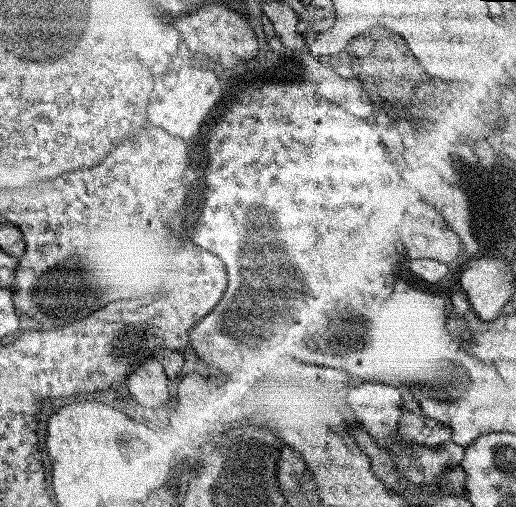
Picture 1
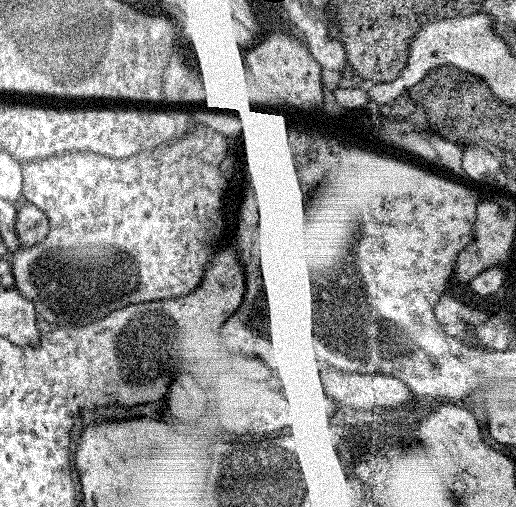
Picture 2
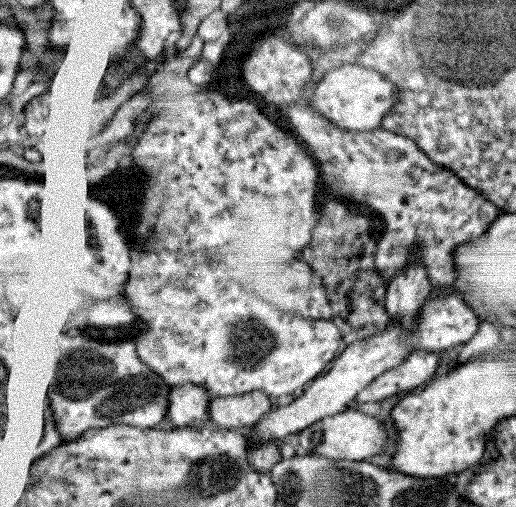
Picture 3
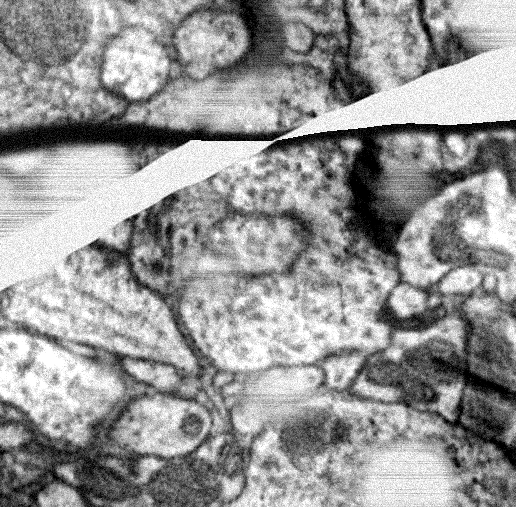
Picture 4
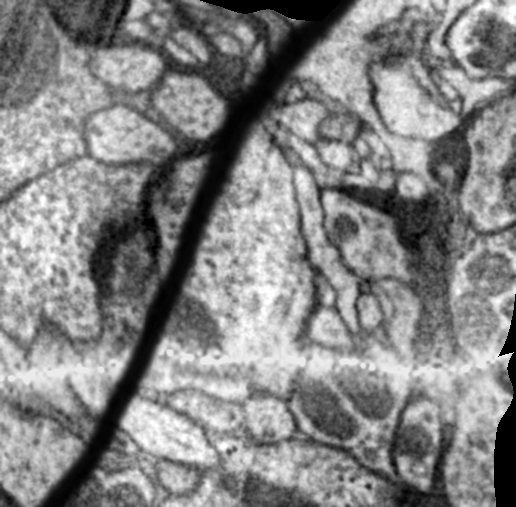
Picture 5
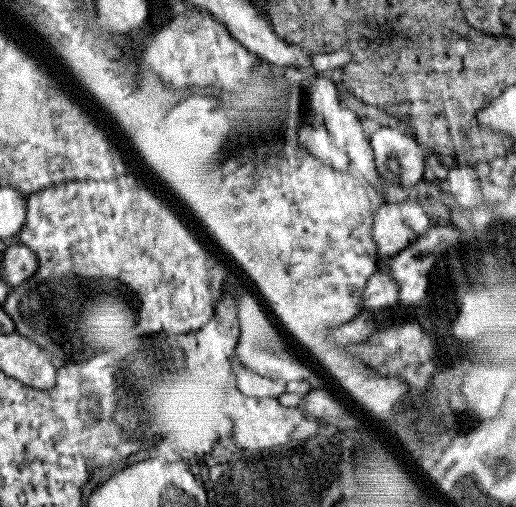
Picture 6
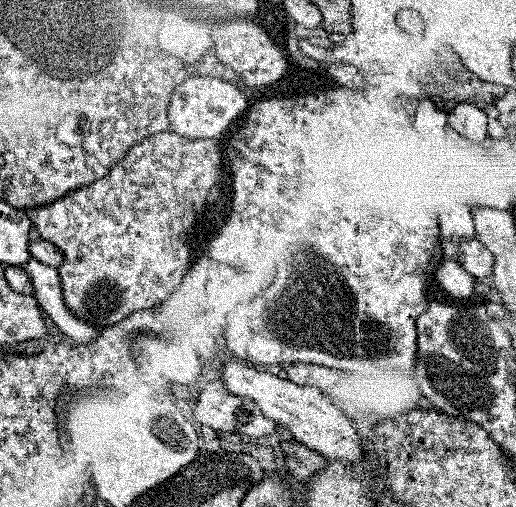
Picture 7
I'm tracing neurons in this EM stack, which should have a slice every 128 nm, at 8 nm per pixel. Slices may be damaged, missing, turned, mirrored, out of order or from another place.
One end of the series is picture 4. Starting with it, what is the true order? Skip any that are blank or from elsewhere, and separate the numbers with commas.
4, 3, 5, 7, 1, 2, 6

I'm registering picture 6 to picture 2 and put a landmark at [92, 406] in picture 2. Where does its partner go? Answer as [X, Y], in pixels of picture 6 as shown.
[95, 440]

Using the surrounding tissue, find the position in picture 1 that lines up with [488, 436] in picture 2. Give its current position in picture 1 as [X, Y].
[430, 421]

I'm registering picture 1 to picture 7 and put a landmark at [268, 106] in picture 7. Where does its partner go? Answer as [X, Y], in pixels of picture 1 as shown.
[234, 94]

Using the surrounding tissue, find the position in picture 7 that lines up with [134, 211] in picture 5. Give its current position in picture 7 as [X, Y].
[205, 176]

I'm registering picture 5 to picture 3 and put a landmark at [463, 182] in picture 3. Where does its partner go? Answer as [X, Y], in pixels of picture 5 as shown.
[4, 195]

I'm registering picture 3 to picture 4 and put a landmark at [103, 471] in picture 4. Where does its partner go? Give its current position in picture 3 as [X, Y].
[426, 484]

